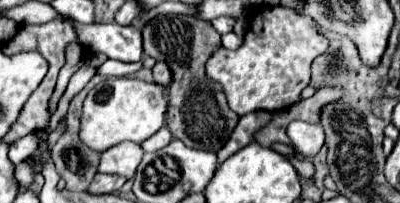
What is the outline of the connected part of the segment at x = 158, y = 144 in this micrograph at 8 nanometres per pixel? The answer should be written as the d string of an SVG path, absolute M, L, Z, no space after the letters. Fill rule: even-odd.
M163 127L163 129L159 129L155 135L151 135L147 141L143 141L141 147L143 147L143 151L147 151L147 153L149 153L149 151L159 151L159 149L163 149L165 145L169 145L171 139L173 139L171 131L169 131L167 127Z

